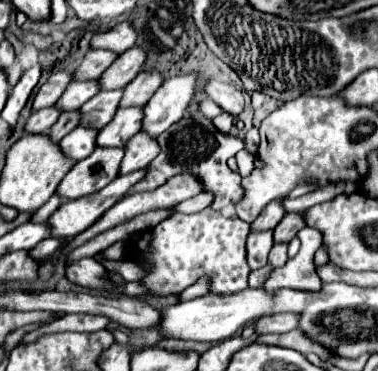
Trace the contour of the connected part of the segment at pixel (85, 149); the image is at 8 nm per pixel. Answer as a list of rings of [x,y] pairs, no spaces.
[[[75,128],[59,142],[59,148],[67,158],[79,162],[95,150],[95,134],[97,132],[89,128]]]

